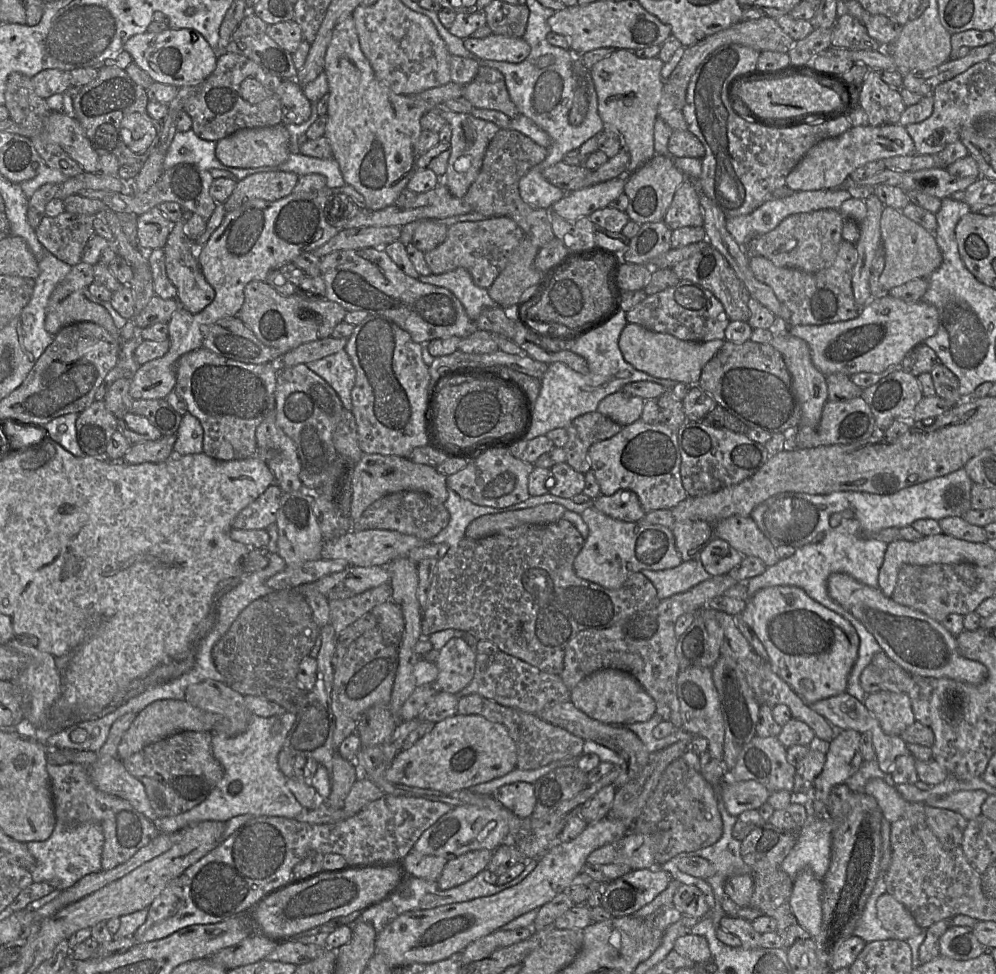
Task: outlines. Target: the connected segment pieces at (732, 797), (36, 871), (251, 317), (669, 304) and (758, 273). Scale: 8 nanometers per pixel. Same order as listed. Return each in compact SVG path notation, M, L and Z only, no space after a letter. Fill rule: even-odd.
M754 780L720 784L720 796L727 811L735 817L747 810L759 809L771 792Z
M56 819L55 828L47 840L26 843L29 853L35 859L35 866L30 871L33 882L48 882L54 889L62 891L84 876L100 872L104 841L103 830L98 824L66 825Z
M251 281L245 286L244 303L237 316L263 344L284 355L301 344L331 337L335 326L343 322L346 313L340 304L325 297L310 295L308 298L299 295L299 292L282 296L265 281ZM304 311L309 312L311 318L302 318Z
M689 280L679 282L646 298L626 311L626 321L650 331L671 334L683 341L708 342L725 340L725 329L730 319L722 303L709 290Z
M842 240L840 243L834 261L814 273L776 266L765 257L749 255L749 264L754 276L772 288L780 303L777 318L782 319L789 327L825 325L856 318L861 309L855 302L852 288L852 276L856 262L856 244L846 240Z

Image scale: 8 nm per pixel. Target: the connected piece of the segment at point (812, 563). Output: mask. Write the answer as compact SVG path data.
M961 468L889 495L855 491L825 495L801 492L776 494L755 507L749 517L775 547L792 546L796 551L791 557L768 567L764 573L748 579L748 597L770 586L796 586L821 605L848 620L854 626L860 643L857 660L848 677L846 692L864 704L868 694L860 685L860 675L871 664L874 654L882 649L866 627L829 596L828 577L833 573L845 573L867 586L879 588L878 575L888 543L862 539L859 537L860 533L912 526L919 519L938 521L950 516L963 517L971 509L972 485L973 481Z

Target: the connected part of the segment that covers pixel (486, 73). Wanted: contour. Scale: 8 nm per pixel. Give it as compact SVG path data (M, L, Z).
M480 66L475 78L464 86L463 97L474 108L498 110L510 119L520 114L509 96L504 75L488 66Z

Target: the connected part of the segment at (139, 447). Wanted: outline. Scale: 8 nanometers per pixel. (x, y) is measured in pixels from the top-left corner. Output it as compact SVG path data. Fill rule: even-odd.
M162 436L158 440L143 441L133 444L125 453L122 461L126 464L142 464L145 462L160 463L173 455L177 436Z

